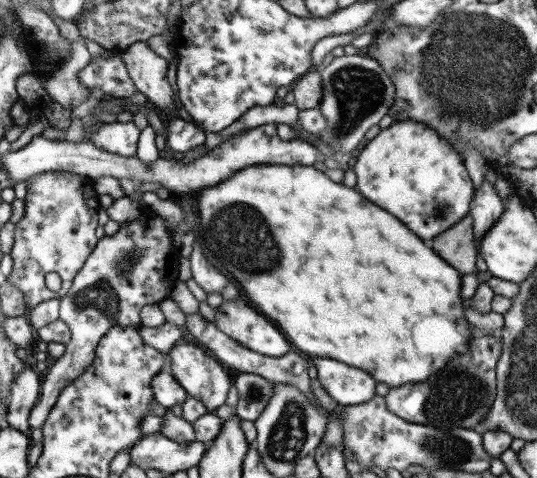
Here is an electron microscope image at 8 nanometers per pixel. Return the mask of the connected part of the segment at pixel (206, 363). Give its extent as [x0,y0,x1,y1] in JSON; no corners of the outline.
[167,338,233,413]

